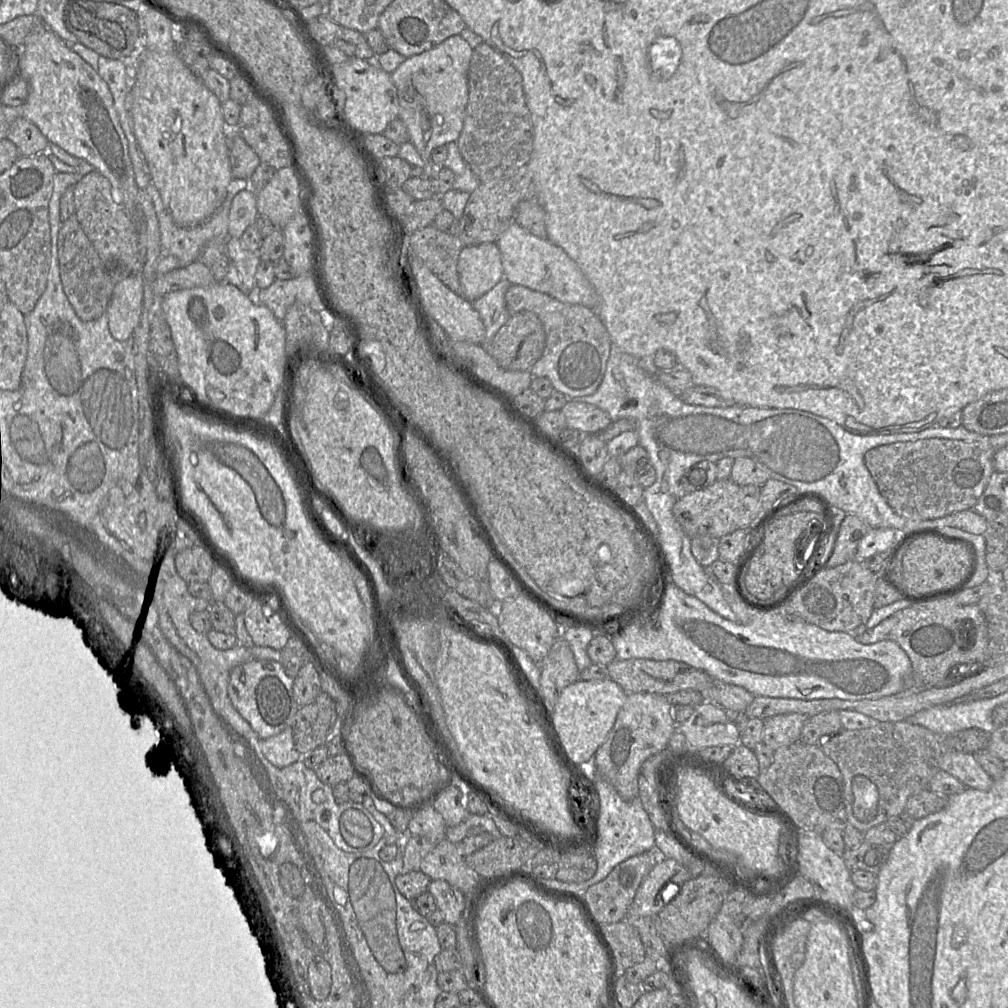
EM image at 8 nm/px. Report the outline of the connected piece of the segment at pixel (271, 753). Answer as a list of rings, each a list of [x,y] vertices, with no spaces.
[[[286,727],[277,735],[260,739],[260,745],[265,757],[276,767],[285,767],[302,759],[295,749],[291,727]]]

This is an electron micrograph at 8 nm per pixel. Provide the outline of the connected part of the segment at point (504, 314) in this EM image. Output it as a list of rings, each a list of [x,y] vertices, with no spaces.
[[[503,277],[486,294],[471,302],[485,327],[485,340],[482,344],[485,347],[510,317],[505,303],[505,294],[510,286],[511,283]]]

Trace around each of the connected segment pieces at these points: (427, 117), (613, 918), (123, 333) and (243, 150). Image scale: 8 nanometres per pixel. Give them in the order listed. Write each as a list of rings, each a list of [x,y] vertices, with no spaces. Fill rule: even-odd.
[[[460,34],[453,35],[427,51],[406,58],[391,73],[398,95],[398,117],[405,123],[410,142],[424,160],[428,178],[438,179],[438,171],[443,167],[434,164],[432,151],[440,145],[456,142],[462,131],[468,103],[468,70],[472,52],[473,49]]]
[[[655,850],[630,857],[615,866],[605,879],[590,886],[582,895],[591,917],[600,924],[615,923],[626,919],[639,886],[659,859],[660,856]]]
[[[130,275],[114,285],[106,315],[116,340],[126,341],[132,336],[142,312],[144,287],[141,275]]]
[[[228,129],[228,149],[233,178],[250,180],[261,163],[256,152],[235,130]]]

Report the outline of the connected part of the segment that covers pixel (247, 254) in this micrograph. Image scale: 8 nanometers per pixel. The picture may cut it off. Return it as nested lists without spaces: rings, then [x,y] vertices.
[[[228,237],[226,255],[238,269],[244,286],[252,291],[248,297],[257,305],[263,305],[259,299],[259,288],[256,286],[255,274],[260,263],[259,252],[252,252],[242,246],[241,239]]]

